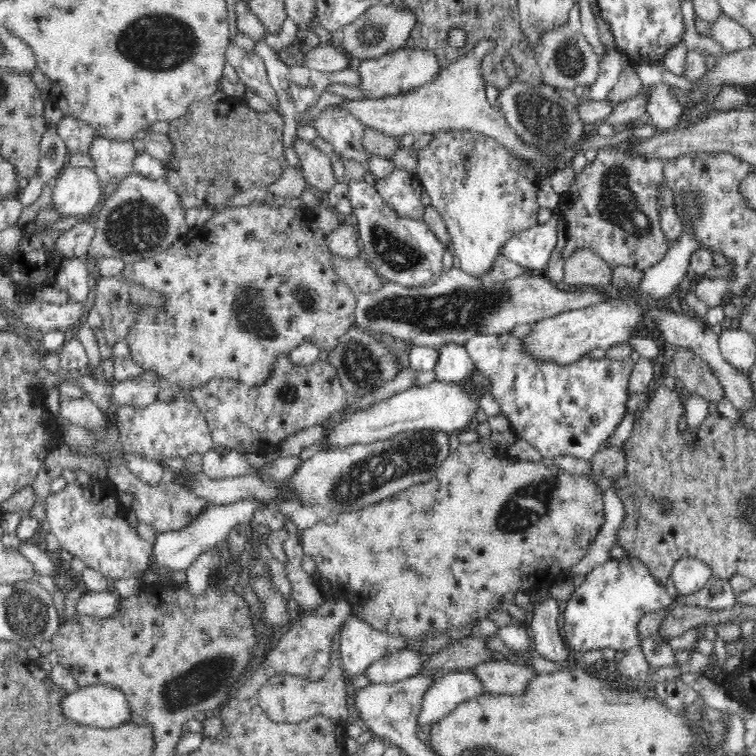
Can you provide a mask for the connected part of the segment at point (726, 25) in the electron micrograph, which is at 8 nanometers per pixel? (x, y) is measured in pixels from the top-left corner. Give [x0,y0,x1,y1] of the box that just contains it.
[710,12,755,53]

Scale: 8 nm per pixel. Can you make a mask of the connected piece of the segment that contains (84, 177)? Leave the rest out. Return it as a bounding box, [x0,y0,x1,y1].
[51,164,101,216]

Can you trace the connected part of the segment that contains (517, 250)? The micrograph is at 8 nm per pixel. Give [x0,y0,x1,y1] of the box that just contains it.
[500,214,559,270]

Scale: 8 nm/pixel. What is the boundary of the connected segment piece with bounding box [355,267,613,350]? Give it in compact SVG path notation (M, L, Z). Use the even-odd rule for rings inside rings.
M453 267L443 271L434 283L408 288L395 282L383 282L376 292L356 293L355 322L364 333L375 337L388 335L408 344L440 349L444 344L465 346L477 335L502 335L516 326L533 325L560 312L584 309L612 301L600 293L558 286L550 278L524 274L510 280L476 278Z

